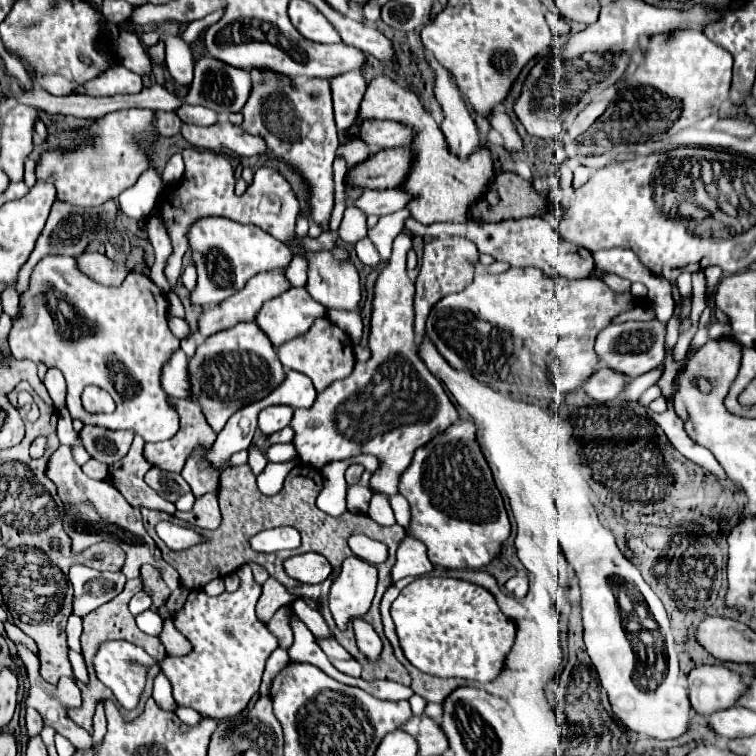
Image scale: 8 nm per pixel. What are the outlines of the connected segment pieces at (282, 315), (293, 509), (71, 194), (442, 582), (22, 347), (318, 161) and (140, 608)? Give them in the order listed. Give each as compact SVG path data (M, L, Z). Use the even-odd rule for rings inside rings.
M291 287L281 297L267 301L255 321L277 347L303 335L319 317L327 317L327 309L311 299L305 287Z
M241 465L241 467L228 467L225 469L219 477L218 486L218 501L219 507L221 507L222 521L216 530L205 530L206 543L195 545L185 551L175 552L171 551L165 543L157 536L155 527L159 521L171 520L174 523L180 524L179 519L175 516L171 516L162 511L150 510L147 508L140 508L143 517L144 526L149 535L154 539L158 548L161 551L163 559L173 565L179 575L181 575L181 583L187 587L187 589L203 589L209 581L217 579L217 577L225 577L233 571L237 571L243 563L259 563L263 565L269 575L273 579L277 579L279 583L283 583L287 587L287 591L295 597L309 597L313 601L317 601L319 605L319 611L321 615L325 617L329 629L331 629L331 635L355 657L363 663L363 673L361 677L367 679L367 681L373 681L373 679L389 679L389 681L397 681L401 685L409 685L409 673L405 671L405 667L395 659L393 655L393 649L391 649L391 643L387 641L387 637L383 635L383 625L381 625L381 615L379 615L379 601L383 597L383 593L391 587L393 579L391 579L391 569L395 565L395 551L399 547L399 543L405 539L405 529L401 525L393 525L393 527L383 527L379 523L375 523L369 515L355 515L351 511L345 511L341 517L331 517L327 513L323 513L321 509L317 509L315 505L315 499L319 495L323 487L323 477L321 477L321 471L311 467L311 465L295 465L289 475L285 477L285 483L283 483L283 489L277 493L277 495L271 495L271 497L265 497L259 489L257 489L257 483L255 483L255 475L251 473L249 465ZM281 525L291 525L291 527L297 527L299 533L301 533L301 547L297 551L291 551L291 555L301 555L301 553L307 553L307 551L313 551L313 553L321 553L333 567L333 573L329 575L327 581L319 583L319 585L305 585L305 583L299 583L291 577L285 575L283 571L283 563L275 563L277 555L275 553L255 553L253 549L249 549L249 537L257 535L259 531L263 529L273 529L273 527L281 527ZM355 533L363 533L371 539L377 539L377 541L383 541L387 547L389 547L389 559L385 563L389 565L377 565L378 570L378 583L376 594L373 599L372 605L369 611L366 613L364 619L373 623L373 629L379 631L377 635L381 637L383 641L383 651L381 651L381 657L373 663L365 661L365 655L359 651L357 643L355 643L355 633L353 631L352 623L350 623L345 631L339 631L337 625L333 623L333 617L329 613L329 607L327 607L327 593L329 593L329 585L333 583L333 577L339 575L339 569L341 569L341 563L345 557L351 555L351 549L347 545L347 539Z
M125 109L109 113L103 119L99 119L91 129L79 131L79 147L49 151L41 155L41 161L35 169L37 179L53 175L57 185L57 199L83 207L101 205L107 199L117 197L121 191L131 187L147 169L149 161L147 155L139 149L139 145L149 145L151 139L159 136L153 122L154 112L151 109ZM87 139L91 139L93 145L87 145Z
M425 575L409 583L393 601L391 617L397 625L401 649L413 667L437 677L457 677L479 683L491 683L501 673L505 657L509 655L517 633L515 621L503 615L495 597L487 589L473 585L469 581L445 579L445 577Z
M45 257L33 271L29 291L21 295L21 311L19 319L13 321L9 345L15 359L31 359L35 363L43 361L47 367L57 367L63 373L67 383L66 406L73 419L103 425L107 429L129 429L141 435L147 443L155 443L173 437L179 429L177 409L161 387L161 369L179 349L179 339L167 327L167 315L167 295L143 273L129 273L121 287L105 287L79 271L75 257ZM87 385L105 389L117 405L115 411L101 415L85 411L81 394Z
M255 69L251 75L253 89L241 111L245 117L243 129L247 133L261 135L269 145L267 155L279 157L281 161L293 165L307 179L311 187L311 221L327 229L333 209L333 153L339 145L331 105L331 83L329 79L313 77L291 85L291 77L267 69Z
M145 591L137 593L137 595L131 599L131 603L129 603L129 611L131 611L133 615L139 615L139 613L147 611L149 607L151 607L151 597L149 597Z

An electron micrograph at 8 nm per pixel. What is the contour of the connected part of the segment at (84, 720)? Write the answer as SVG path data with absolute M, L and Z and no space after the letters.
M83 701L83 705L79 709L67 709L67 715L83 729L87 729L91 733L93 725L91 725L91 717L95 713L95 703L97 701Z

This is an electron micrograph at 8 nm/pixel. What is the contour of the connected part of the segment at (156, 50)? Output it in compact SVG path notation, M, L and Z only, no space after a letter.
M159 39L153 47L147 47L147 51L149 51L155 65L159 65L159 67L165 65L165 43L163 43L163 39Z

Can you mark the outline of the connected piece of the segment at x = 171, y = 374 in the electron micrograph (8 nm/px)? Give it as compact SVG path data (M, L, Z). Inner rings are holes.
M181 349L165 365L163 373L165 373L165 391L171 397L193 401L193 397L191 397L191 381L189 381L189 371L187 371L187 357L185 357L185 353Z

